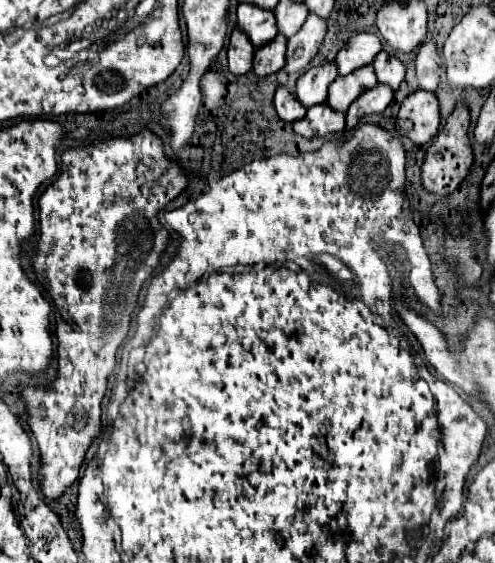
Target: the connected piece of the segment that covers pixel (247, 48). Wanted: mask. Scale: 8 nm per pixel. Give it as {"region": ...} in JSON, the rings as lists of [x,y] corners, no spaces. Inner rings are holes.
{"region":[[[234,30],[228,46],[228,70],[234,76],[246,74],[252,68],[252,56],[254,56],[254,46],[246,38],[246,34],[240,30]]]}

